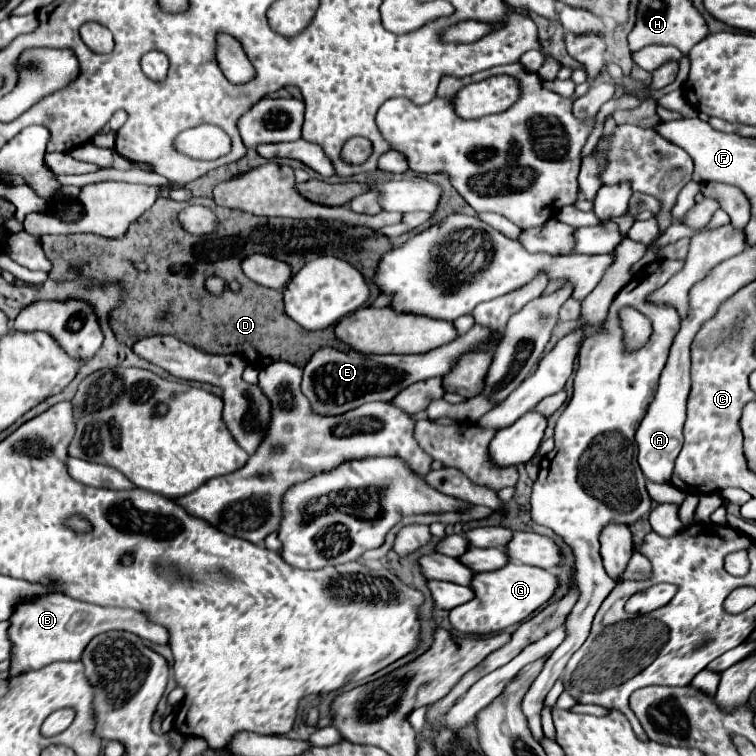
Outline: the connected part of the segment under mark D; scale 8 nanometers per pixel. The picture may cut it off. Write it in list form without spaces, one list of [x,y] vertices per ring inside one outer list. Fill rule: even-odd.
[[[157,199],[155,205],[137,221],[129,227],[127,235],[119,237],[119,239],[107,239],[107,237],[99,237],[99,235],[53,235],[53,237],[43,237],[43,247],[45,253],[49,257],[49,261],[53,263],[53,269],[49,271],[51,279],[75,279],[77,277],[77,267],[83,271],[83,275],[91,277],[91,279],[123,279],[125,281],[125,301],[121,307],[117,307],[113,311],[111,317],[111,327],[117,335],[117,339],[121,343],[127,343],[129,347],[133,347],[137,341],[151,337],[151,335],[163,335],[163,333],[171,333],[187,343],[193,343],[197,347],[203,347],[209,353],[241,353],[243,357],[247,357],[249,365],[261,369],[267,367],[269,363],[277,361],[277,359],[285,359],[297,367],[305,367],[309,357],[313,355],[313,351],[317,351],[319,347],[325,345],[333,345],[333,347],[345,347],[349,349],[349,345],[341,343],[335,337],[333,329],[325,329],[325,331],[305,331],[303,327],[299,327],[295,321],[291,321],[285,311],[283,311],[283,291],[273,291],[267,287],[257,285],[251,279],[245,279],[245,273],[241,269],[241,261],[253,253],[263,253],[269,257],[275,257],[279,261],[285,261],[291,265],[293,273],[297,273],[305,263],[321,257],[321,255],[333,255],[339,257],[347,263],[351,263],[353,267],[357,267],[367,279],[369,283],[373,281],[373,275],[377,271],[379,259],[393,249],[393,243],[387,235],[373,231],[369,227],[351,227],[339,221],[323,221],[323,219],[283,219],[283,217],[255,217],[249,215],[241,209],[225,209],[225,207],[217,207],[211,199],[191,199],[189,203],[177,203],[173,199]],[[185,205],[205,205],[211,207],[213,213],[219,219],[219,227],[217,231],[209,233],[209,235],[193,235],[187,233],[181,223],[177,221],[179,211]],[[139,261],[145,261],[149,265],[147,271],[139,271],[135,265]],[[175,265],[187,265],[191,267],[189,273],[175,273],[173,267]],[[211,275],[219,275],[225,279],[227,287],[223,291],[223,295],[211,295],[205,289],[205,279]],[[163,309],[171,309],[173,317],[163,321],[157,317],[159,311]]]

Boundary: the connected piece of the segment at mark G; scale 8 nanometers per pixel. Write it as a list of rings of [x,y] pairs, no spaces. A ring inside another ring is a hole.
[[[509,563],[503,569],[491,573],[477,573],[471,583],[475,599],[449,611],[449,621],[453,629],[469,635],[487,635],[503,631],[511,625],[525,621],[533,611],[545,605],[559,587],[559,577],[547,569],[531,565]]]

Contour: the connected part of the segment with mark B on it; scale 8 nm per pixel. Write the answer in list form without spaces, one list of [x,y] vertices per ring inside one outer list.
[[[45,595],[35,599],[35,603],[21,603],[15,615],[11,615],[9,637],[13,643],[13,659],[11,659],[11,675],[41,669],[53,661],[79,661],[85,645],[99,633],[111,629],[123,629],[139,635],[141,639],[153,643],[167,643],[167,629],[151,623],[143,613],[121,607],[101,607],[87,601],[73,599],[69,595]]]

